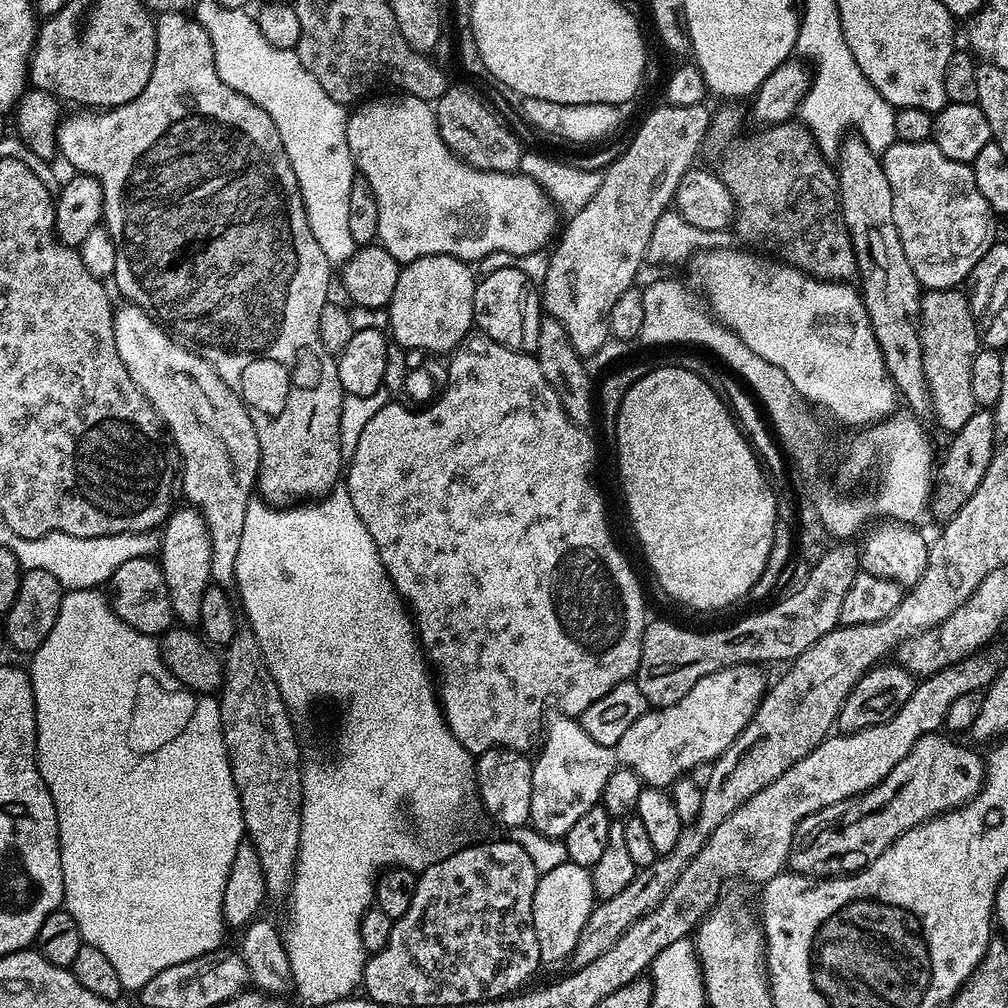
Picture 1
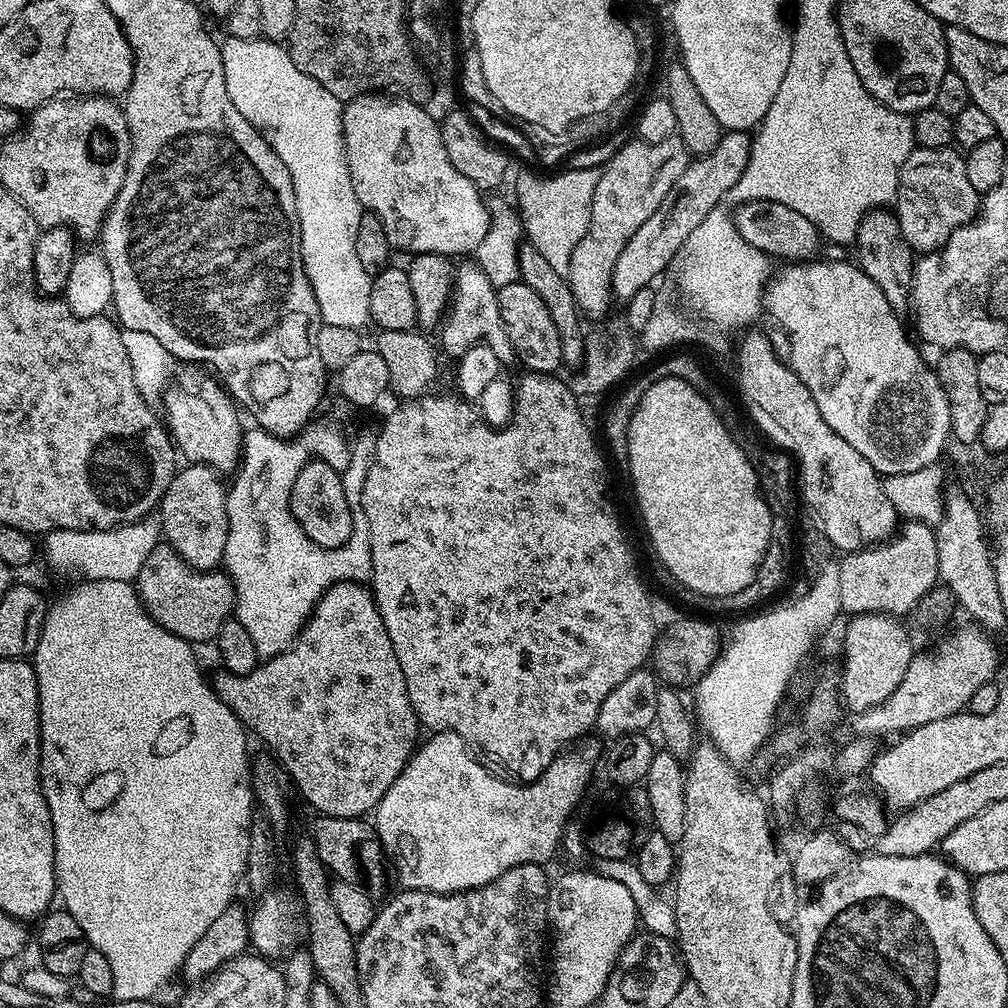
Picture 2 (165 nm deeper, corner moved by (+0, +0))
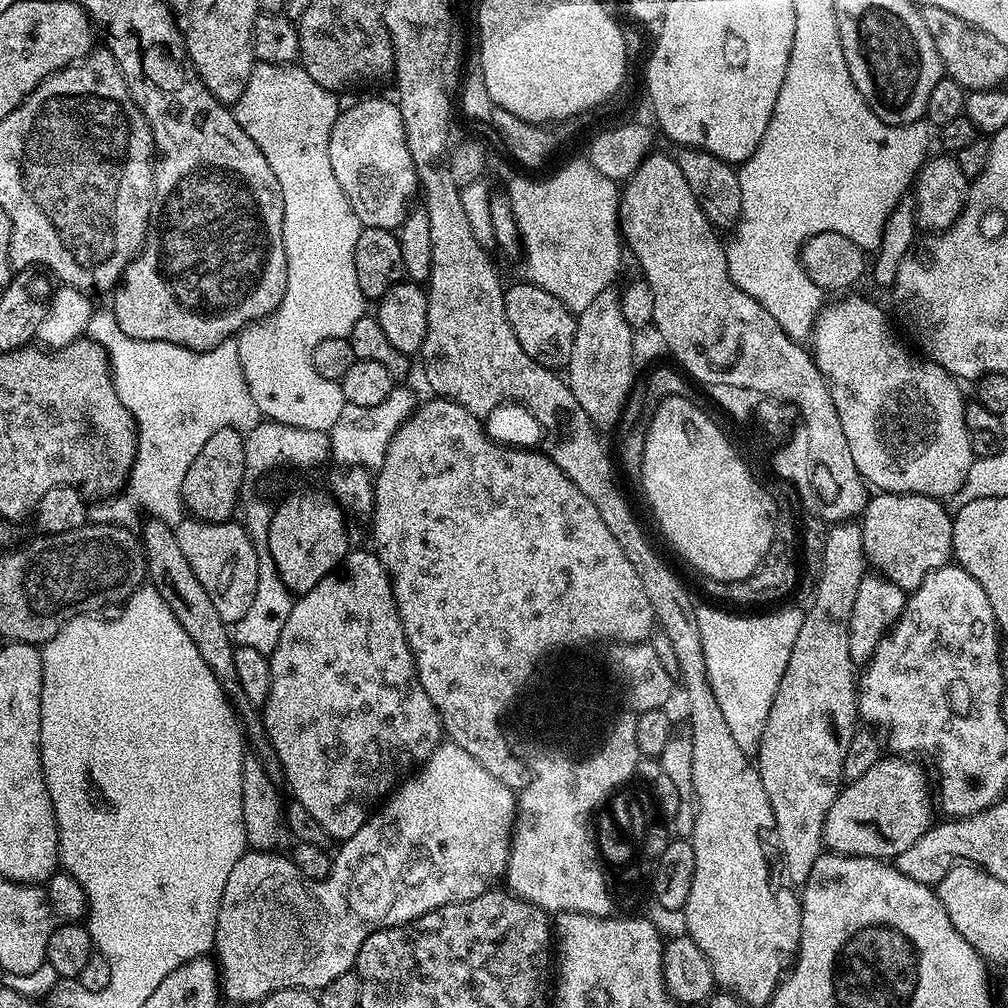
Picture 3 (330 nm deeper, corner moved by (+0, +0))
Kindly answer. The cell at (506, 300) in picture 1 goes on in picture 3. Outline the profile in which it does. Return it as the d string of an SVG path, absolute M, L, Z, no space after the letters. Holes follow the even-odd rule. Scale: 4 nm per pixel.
M523 282L509 287L504 293L506 318L518 338L522 342L522 350L534 358L542 366L553 370L567 369L570 354L574 350L574 334L577 317L554 294L542 290L537 284Z

